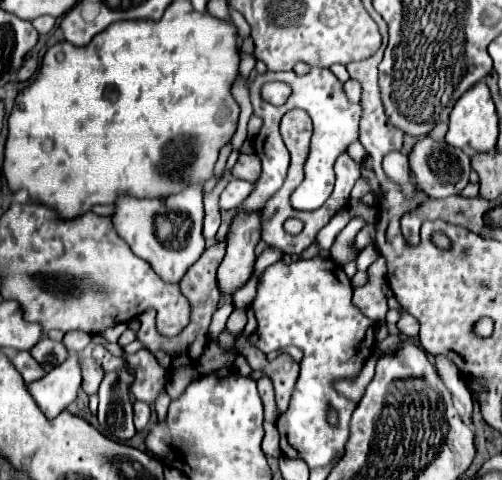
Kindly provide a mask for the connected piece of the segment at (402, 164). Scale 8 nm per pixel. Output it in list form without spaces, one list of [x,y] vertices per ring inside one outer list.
[[[388,154],[384,158],[384,172],[402,186],[402,192],[406,196],[412,196],[414,186],[410,184],[410,176],[408,176],[408,156],[406,154]]]

